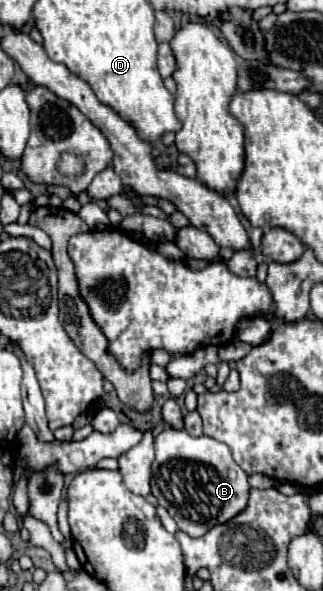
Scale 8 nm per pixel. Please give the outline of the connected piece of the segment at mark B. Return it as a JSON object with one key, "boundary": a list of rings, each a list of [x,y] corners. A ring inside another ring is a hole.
{"boundary":[[[166,428],[154,438],[156,458],[152,464],[152,494],[168,510],[178,528],[188,536],[202,536],[212,526],[228,522],[248,500],[248,476],[234,462],[226,444],[210,436],[190,436],[184,430]]]}

